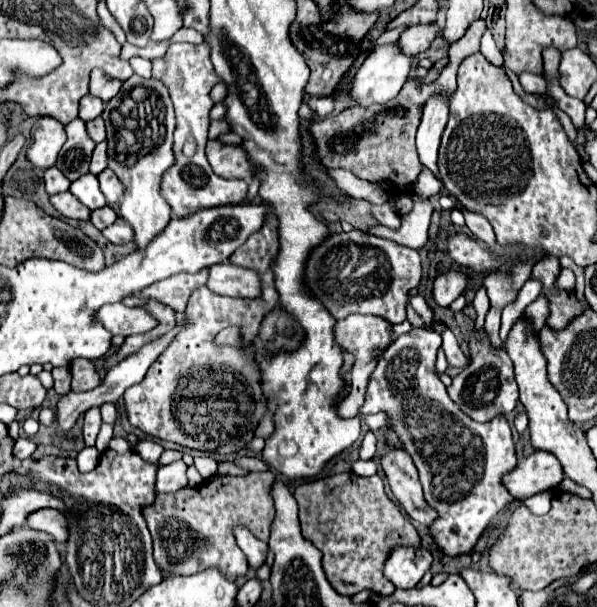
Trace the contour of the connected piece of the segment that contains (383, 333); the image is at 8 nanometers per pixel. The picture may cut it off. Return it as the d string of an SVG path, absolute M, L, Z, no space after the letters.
M351 314L351 316L347 316L347 318L339 320L339 322L335 322L335 342L337 342L343 350L355 354L355 366L353 366L353 370L351 370L351 388L353 388L353 392L351 392L351 394L341 402L341 406L337 408L339 416L357 416L357 412L359 412L359 408L361 408L361 404L363 404L367 380L369 380L369 376L371 376L371 372L373 372L373 368L375 368L375 364L377 364L377 360L373 360L371 354L373 354L375 348L385 350L385 348L391 344L389 334L391 334L391 326L387 326L387 322L383 322L383 318L371 318L371 316Z

